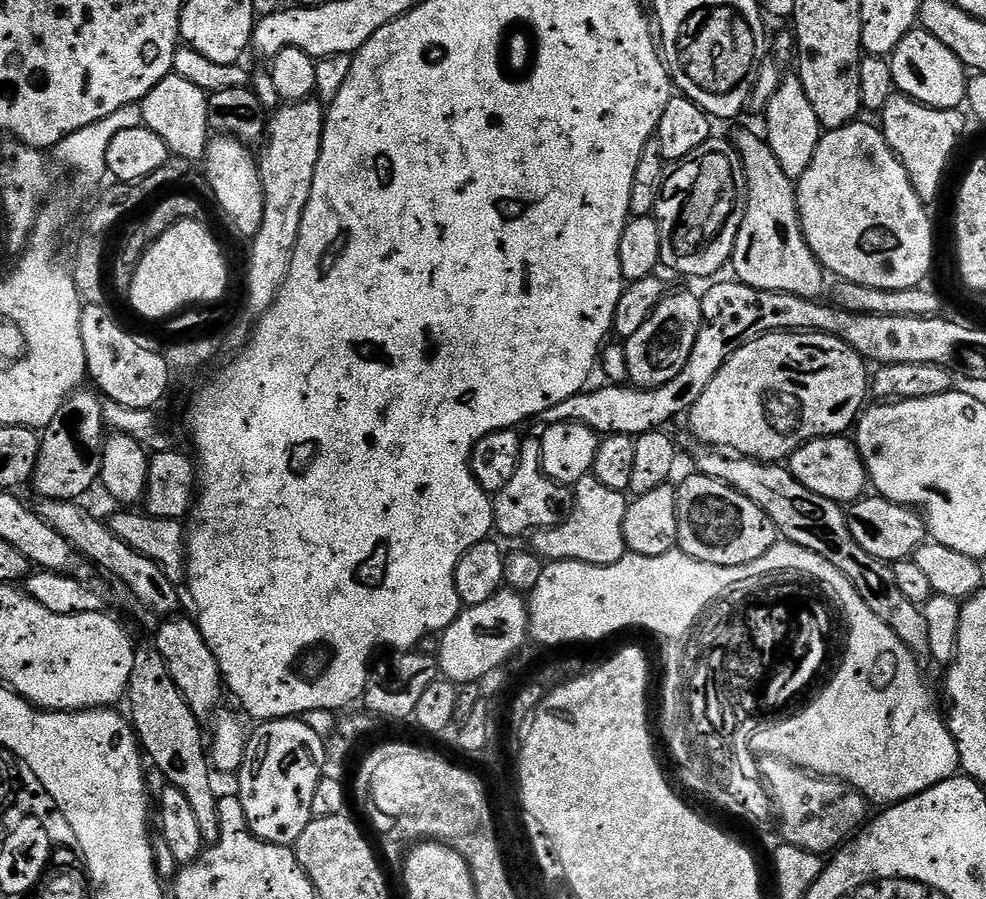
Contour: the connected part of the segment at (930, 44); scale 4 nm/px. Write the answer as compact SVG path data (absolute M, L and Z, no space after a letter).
M922 26L912 29L902 42L892 51L890 57L892 73L894 74L894 86L896 92L902 96L908 96L911 100L917 100L938 110L959 109L968 98L969 69L950 50L950 46L942 46L934 34L930 34Z

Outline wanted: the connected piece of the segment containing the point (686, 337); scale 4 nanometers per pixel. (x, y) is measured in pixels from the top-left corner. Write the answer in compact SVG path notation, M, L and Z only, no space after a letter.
M669 291L660 305L648 315L642 330L627 337L624 361L628 367L628 380L635 387L647 390L670 382L670 378L678 378L678 374L682 374L682 366L686 366L690 359L690 350L694 350L698 330L703 324L702 306L697 293Z

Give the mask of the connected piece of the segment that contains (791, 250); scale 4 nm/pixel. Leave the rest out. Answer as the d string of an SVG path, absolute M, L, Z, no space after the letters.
M740 132L734 137L736 153L744 162L748 183L748 205L734 242L730 261L735 279L746 286L754 286L767 292L789 292L795 296L820 298L825 295L825 269L821 268L816 255L804 237L796 201L796 185L782 170L774 150L770 150L763 135Z

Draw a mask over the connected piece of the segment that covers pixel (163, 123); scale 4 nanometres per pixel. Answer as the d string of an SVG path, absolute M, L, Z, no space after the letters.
M169 74L158 82L158 86L154 86L154 90L150 90L150 94L144 96L140 104L144 115L143 127L154 130L154 134L158 134L162 142L166 142L171 155L181 156L191 162L203 161L210 139L208 98L209 93L186 82L186 78Z

